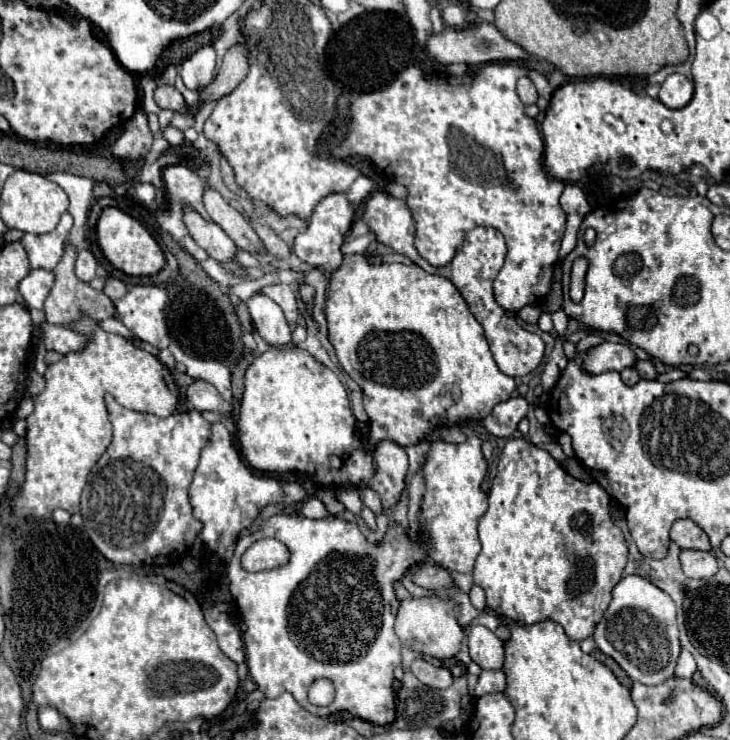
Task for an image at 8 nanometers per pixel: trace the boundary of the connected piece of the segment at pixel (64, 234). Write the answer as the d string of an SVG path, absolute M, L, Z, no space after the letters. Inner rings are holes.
M69 213L61 215L59 225L45 235L31 235L25 233L19 243L25 247L31 269L55 269L55 257L65 253L65 245L73 227L73 217Z

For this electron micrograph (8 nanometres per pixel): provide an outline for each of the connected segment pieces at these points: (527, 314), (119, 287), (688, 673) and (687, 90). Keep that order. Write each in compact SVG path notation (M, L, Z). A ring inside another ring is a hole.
M527 305L517 313L517 316L527 323L537 324L541 313L542 309L539 306Z
M108 278L106 280L105 289L103 289L103 293L105 293L107 297L111 297L111 299L123 297L125 291L127 291L127 289L125 289L124 283L114 278Z
M681 651L679 655L679 663L677 663L677 669L675 669L675 677L681 677L681 679L691 679L697 671L697 663L693 661L693 655L689 651Z
M673 73L665 79L659 91L659 101L669 109L685 107L693 97L693 81L681 73Z

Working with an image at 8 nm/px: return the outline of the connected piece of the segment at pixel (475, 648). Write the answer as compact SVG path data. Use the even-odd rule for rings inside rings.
M469 625L463 627L467 643L469 643L469 655L481 669L501 669L503 665L503 641L495 637L493 631L489 631L483 625Z

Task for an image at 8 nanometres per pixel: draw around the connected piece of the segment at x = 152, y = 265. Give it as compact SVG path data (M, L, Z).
M117 207L103 209L99 223L97 223L97 239L99 239L99 245L105 253L105 257L117 269L121 269L125 273L153 275L153 273L159 273L165 265L165 255L163 255L161 247L155 243L155 239L149 235L149 231L139 221L135 221L127 213L119 211Z

